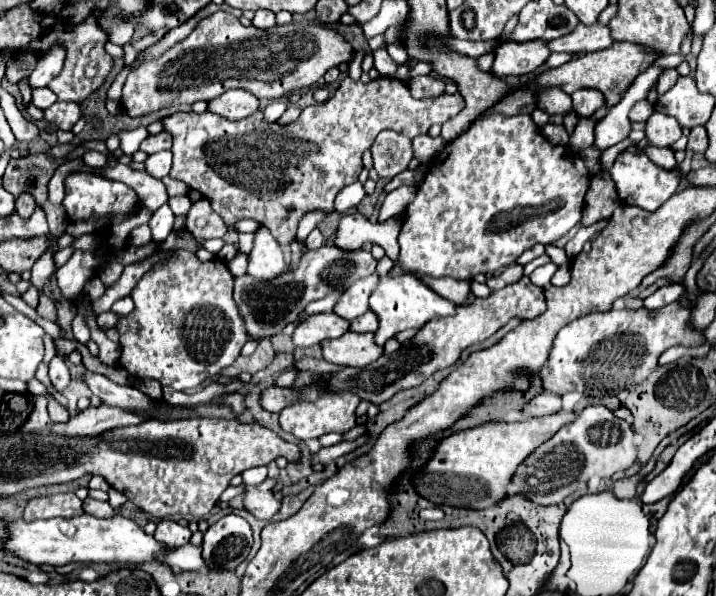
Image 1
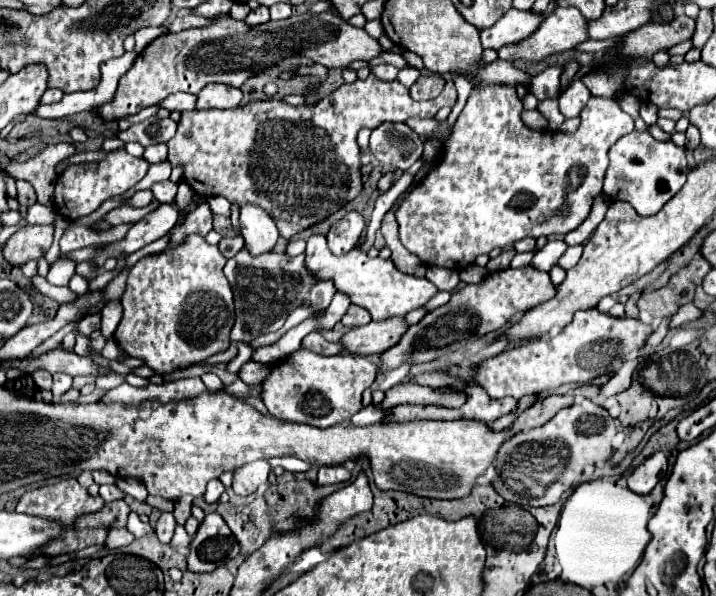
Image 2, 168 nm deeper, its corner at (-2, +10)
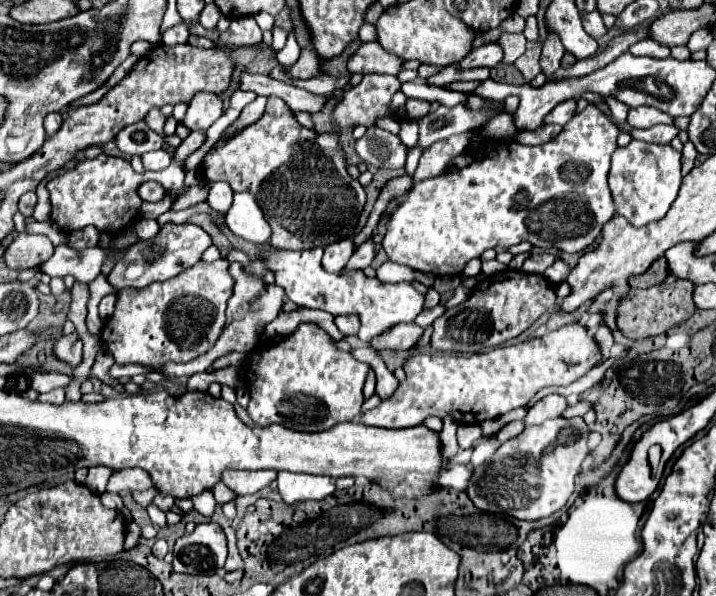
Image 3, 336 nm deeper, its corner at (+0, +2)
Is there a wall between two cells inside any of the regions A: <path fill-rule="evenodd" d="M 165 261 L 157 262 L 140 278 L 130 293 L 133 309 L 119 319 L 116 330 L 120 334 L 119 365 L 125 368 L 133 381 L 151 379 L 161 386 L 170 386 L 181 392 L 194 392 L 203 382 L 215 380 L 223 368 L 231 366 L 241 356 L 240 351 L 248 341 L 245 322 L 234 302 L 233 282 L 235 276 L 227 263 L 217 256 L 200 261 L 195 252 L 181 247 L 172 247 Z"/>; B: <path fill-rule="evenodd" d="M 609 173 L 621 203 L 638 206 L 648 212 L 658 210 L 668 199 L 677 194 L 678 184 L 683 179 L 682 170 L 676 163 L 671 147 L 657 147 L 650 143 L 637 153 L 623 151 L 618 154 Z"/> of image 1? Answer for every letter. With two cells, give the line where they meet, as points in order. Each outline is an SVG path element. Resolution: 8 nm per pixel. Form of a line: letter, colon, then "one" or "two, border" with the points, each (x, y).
A: one
B: two, border (641, 150), (659, 165), (667, 168), (676, 165)

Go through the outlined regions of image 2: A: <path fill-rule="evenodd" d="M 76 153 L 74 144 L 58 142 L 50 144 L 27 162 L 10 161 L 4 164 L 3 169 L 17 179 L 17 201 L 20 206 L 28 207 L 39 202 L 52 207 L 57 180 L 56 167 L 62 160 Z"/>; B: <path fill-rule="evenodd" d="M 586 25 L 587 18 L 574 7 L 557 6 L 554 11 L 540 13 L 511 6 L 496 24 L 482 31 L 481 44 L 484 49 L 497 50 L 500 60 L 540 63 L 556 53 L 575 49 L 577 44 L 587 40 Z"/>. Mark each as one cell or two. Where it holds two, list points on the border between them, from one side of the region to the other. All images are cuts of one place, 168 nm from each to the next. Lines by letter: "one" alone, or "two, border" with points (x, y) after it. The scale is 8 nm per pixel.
A: two, border (17, 179), (25, 179), (31, 185), (36, 194), (37, 201)
B: two, border (548, 12), (539, 26), (529, 35), (514, 43), (505, 43), (497, 50)

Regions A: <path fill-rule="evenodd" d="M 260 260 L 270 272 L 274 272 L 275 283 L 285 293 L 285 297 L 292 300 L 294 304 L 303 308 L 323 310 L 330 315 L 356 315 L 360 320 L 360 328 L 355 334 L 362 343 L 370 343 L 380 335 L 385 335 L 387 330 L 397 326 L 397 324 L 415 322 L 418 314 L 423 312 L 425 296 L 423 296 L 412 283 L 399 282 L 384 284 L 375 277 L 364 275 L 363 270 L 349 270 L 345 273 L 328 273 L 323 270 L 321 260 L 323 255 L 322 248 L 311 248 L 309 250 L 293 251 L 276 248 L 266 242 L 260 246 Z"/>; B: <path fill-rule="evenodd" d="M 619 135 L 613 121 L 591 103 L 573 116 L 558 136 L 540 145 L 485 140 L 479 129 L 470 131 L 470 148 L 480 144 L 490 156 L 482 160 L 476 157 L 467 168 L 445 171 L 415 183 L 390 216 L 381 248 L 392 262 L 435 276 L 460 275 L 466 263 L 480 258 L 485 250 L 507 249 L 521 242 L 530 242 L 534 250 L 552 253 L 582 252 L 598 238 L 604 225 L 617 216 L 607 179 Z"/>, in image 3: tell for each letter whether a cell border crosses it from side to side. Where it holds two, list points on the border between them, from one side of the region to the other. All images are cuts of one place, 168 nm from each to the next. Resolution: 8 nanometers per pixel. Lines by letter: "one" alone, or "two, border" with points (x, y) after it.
A: one
B: one

